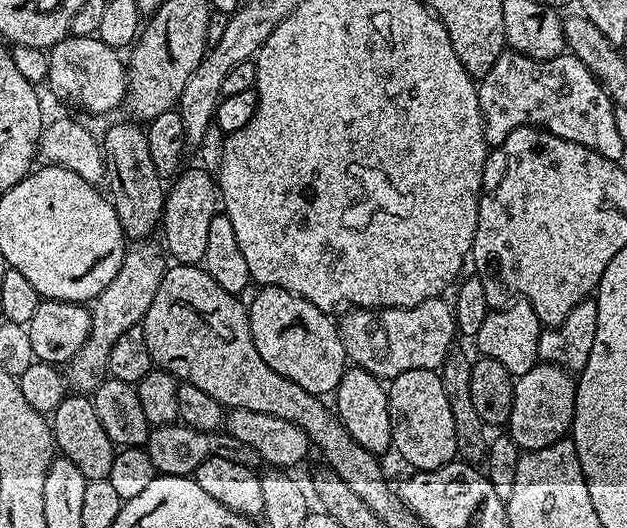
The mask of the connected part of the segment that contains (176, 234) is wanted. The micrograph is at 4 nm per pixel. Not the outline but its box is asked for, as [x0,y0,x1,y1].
[163,167,218,265]

